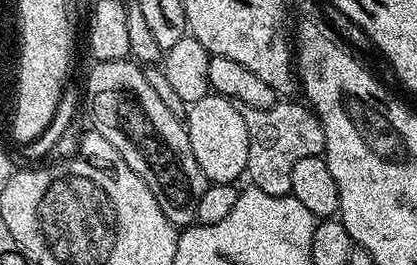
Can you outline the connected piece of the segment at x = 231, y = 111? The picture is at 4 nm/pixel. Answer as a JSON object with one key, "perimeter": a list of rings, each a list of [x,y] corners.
{"perimeter":[[[211,94],[200,98],[200,102],[189,105],[184,116],[188,142],[192,142],[192,154],[196,154],[196,163],[204,170],[207,181],[211,184],[234,184],[243,179],[248,166],[248,126],[244,126],[244,118],[240,118],[240,110],[234,101]]]}

